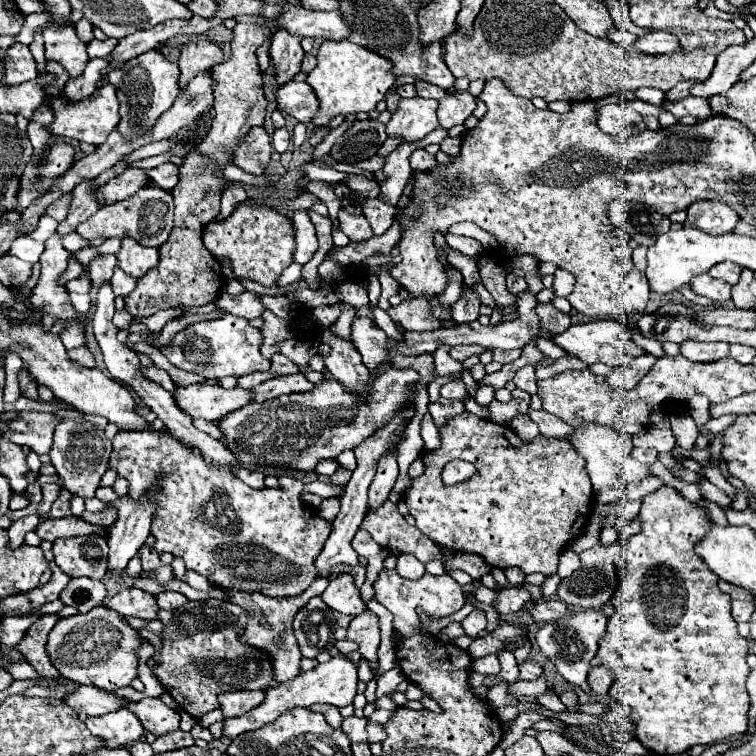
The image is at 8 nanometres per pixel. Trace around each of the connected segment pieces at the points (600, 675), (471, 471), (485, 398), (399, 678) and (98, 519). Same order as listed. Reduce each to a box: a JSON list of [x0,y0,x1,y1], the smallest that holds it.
[[587,665,613,695],[443,461,477,485],[475,387,495,407],[376,667,405,699],[79,507,117,527]]

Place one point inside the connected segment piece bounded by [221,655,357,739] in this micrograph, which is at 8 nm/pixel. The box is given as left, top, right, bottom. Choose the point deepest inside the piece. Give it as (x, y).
(335, 682)

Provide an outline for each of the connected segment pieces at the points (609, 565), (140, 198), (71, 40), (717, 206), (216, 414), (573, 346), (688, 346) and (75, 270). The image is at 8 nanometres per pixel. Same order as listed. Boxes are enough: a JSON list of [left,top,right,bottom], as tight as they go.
[[557,541,623,609],[77,185,173,247],[45,25,87,77],[683,199,739,235],[175,383,253,421],[553,319,645,367],[681,341,729,363],[59,255,83,285]]

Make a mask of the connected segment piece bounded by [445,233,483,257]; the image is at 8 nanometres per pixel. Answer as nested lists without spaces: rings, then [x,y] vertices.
[[[447,233],[445,239],[447,239],[447,243],[449,243],[453,249],[457,249],[457,251],[469,255],[469,257],[475,257],[477,253],[483,251],[481,243],[479,243],[477,239],[473,239],[473,237],[463,237],[463,235],[451,235],[451,233]]]

